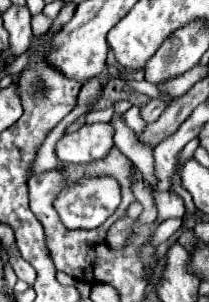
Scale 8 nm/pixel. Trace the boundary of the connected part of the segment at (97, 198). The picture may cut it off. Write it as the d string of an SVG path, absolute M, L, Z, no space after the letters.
M101 176L79 180L65 188L55 208L67 228L99 228L121 202L119 182Z

